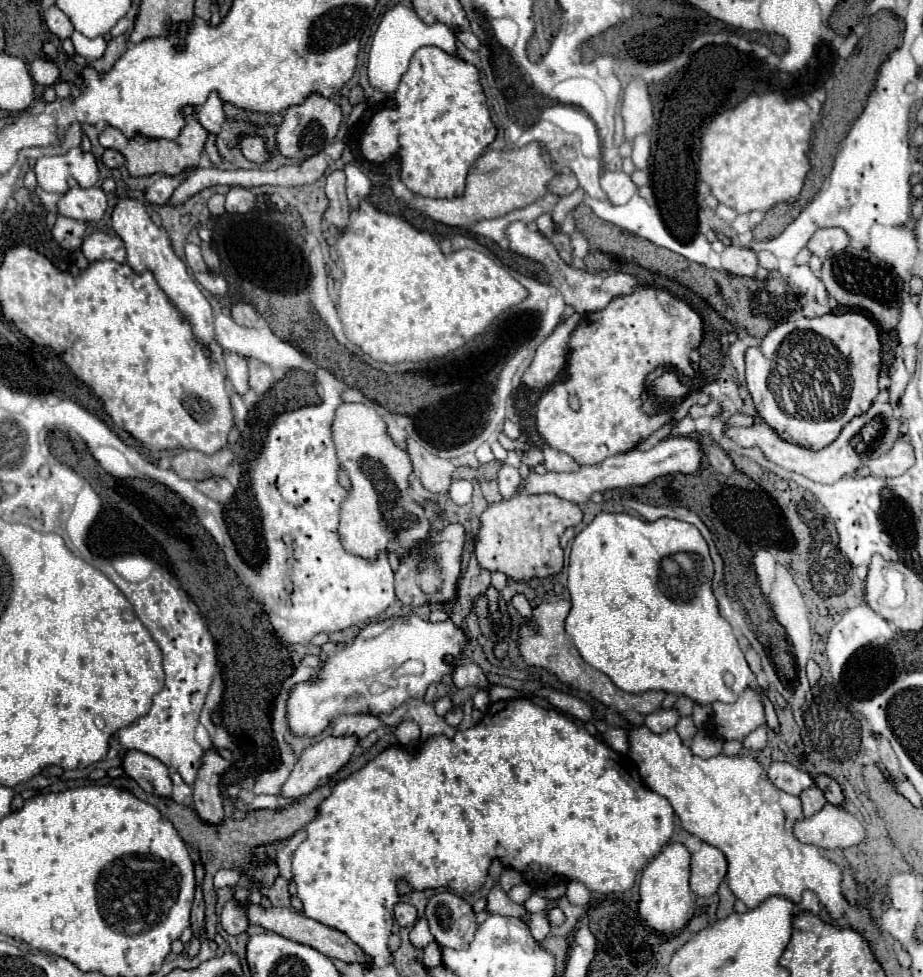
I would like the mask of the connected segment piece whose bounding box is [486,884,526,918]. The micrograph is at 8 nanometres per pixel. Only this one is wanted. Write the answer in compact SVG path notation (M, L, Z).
M496 884L494 888L492 888L492 892L488 894L488 912L492 912L492 914L502 914L502 916L518 916L518 918L522 918L524 916L524 908L522 906L518 906L518 904L514 904L510 898L508 898L508 894Z

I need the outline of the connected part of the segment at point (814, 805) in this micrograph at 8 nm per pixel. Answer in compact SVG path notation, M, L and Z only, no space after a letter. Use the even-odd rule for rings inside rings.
M816 786L812 788L806 788L802 794L800 794L800 800L802 800L802 812L804 816L812 816L816 814L824 804L826 804L826 798L824 798L824 792Z

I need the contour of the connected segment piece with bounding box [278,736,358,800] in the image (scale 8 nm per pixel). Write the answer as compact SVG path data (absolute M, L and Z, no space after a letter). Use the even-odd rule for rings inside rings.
M326 736L324 740L308 746L302 752L302 762L298 758L278 796L292 800L308 796L316 786L320 786L322 780L336 774L350 760L356 744L356 736Z

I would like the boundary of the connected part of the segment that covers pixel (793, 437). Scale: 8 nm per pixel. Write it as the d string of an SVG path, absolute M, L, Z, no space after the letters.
M860 312L826 314L820 318L796 318L772 328L760 346L746 352L746 388L752 396L758 416L776 434L802 448L818 450L834 442L840 430L854 418L864 414L878 396L880 372L880 340L870 318Z

